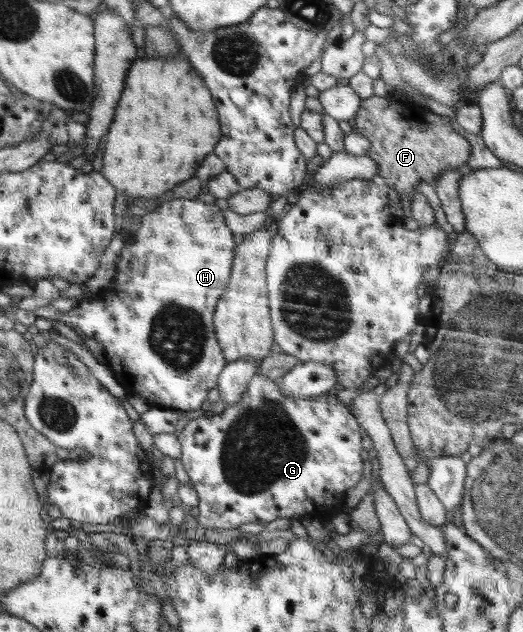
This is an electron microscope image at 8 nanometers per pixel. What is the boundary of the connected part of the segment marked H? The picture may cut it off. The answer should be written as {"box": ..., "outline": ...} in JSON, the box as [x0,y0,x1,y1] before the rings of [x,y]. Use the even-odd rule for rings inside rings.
{"box":[34,198,236,412],"outline":[[[174,198],[147,216],[134,237],[132,243],[125,243],[118,256],[114,285],[108,287],[118,303],[106,307],[102,294],[79,302],[70,311],[58,311],[47,305],[34,312],[38,317],[56,319],[71,328],[81,329],[84,335],[96,339],[104,347],[108,369],[128,394],[140,395],[151,407],[183,412],[198,409],[208,391],[219,385],[222,367],[226,365],[212,329],[212,313],[230,277],[236,249],[234,235],[226,227],[218,203],[209,205],[196,198]]]}

